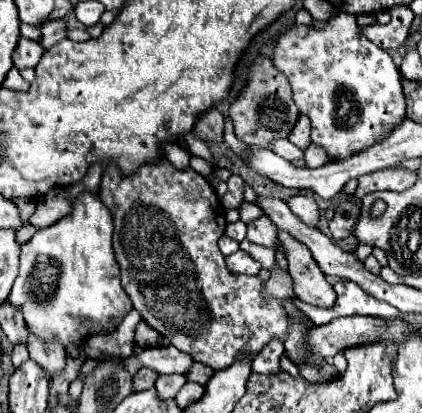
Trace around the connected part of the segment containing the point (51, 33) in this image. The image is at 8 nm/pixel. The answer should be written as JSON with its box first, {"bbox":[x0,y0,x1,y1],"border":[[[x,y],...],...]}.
{"bbox":[40,19,68,49],"border":[[[52,19],[52,21],[44,23],[44,27],[40,27],[40,31],[42,31],[42,35],[44,35],[40,43],[42,43],[46,49],[50,49],[56,41],[66,39],[68,25],[66,25],[64,19]]]}

